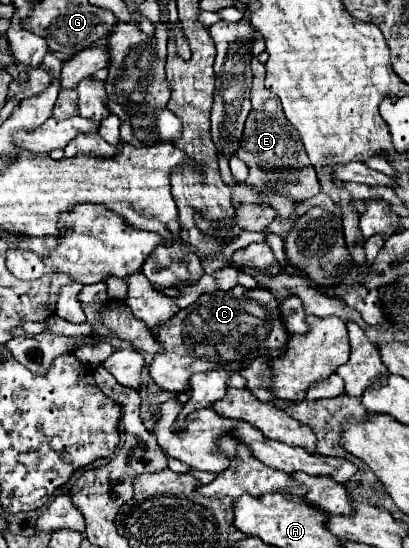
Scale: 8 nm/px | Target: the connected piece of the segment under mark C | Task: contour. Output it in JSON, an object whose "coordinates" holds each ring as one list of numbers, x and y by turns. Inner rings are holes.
{"coordinates":[[240,285,232,287,230,291,216,291,216,293,200,295,198,301,194,301,190,307,180,309,166,325,160,325,154,335,164,351,154,355,154,361,148,367,148,371,158,387,172,391,172,393,188,391,188,387,190,387,188,379,192,373,214,371,214,369,240,371,260,355,280,357,284,353,286,341,290,337,286,333,286,329,282,329,282,323,278,321,278,299,264,287,244,289]]}

